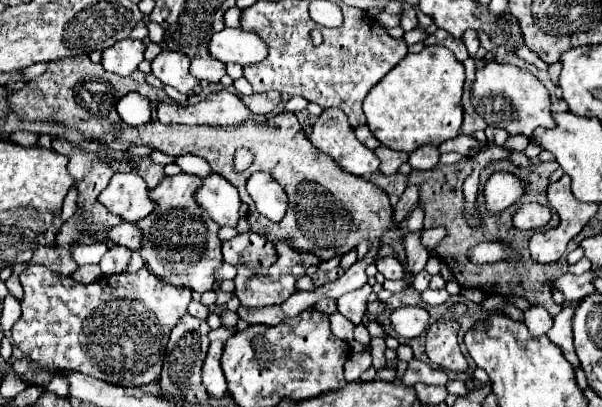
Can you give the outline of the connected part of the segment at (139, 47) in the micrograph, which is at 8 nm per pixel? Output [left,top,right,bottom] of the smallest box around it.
[102,39,146,77]

